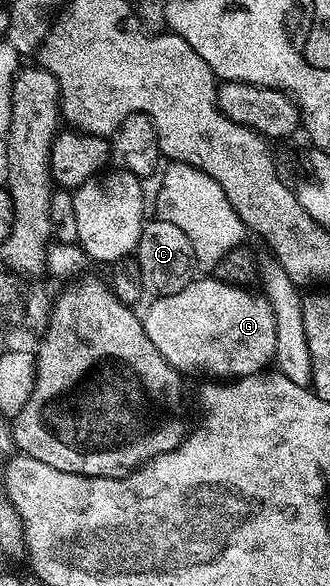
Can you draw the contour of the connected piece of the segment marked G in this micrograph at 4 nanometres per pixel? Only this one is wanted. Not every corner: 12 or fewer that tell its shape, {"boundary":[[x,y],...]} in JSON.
{"boundary":[[197,277],[142,321],[178,372],[235,380],[276,357],[263,293]]}

